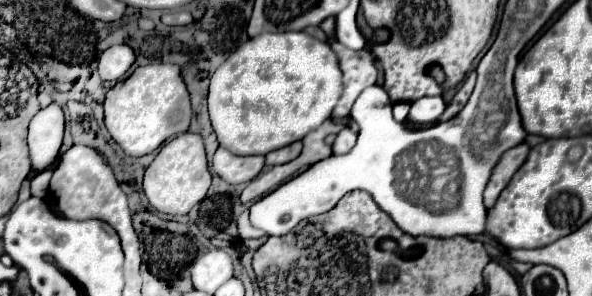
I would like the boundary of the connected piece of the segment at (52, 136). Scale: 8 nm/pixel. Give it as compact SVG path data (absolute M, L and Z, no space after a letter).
M55 103L41 109L33 117L29 125L29 153L35 171L51 167L51 163L57 159L63 141L63 127L65 127L63 111Z

